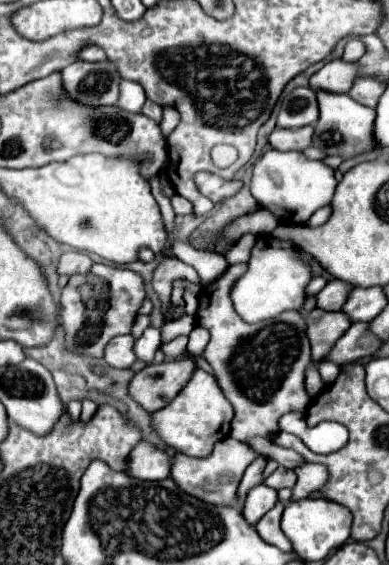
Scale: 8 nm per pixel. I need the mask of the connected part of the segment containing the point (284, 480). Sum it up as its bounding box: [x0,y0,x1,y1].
[264,466,296,490]

